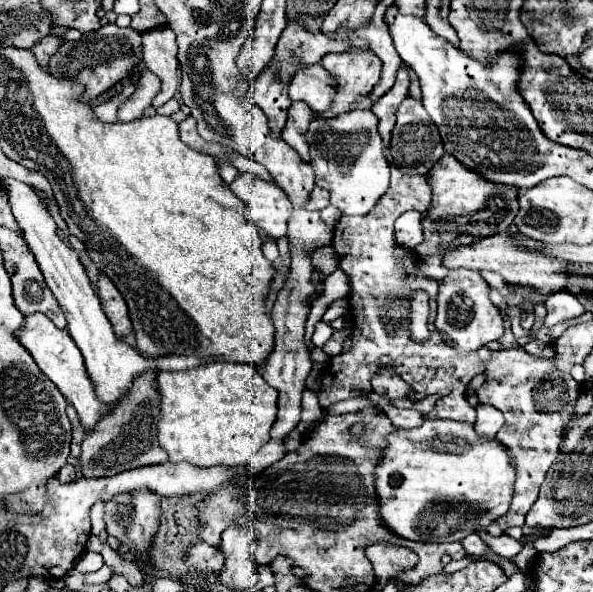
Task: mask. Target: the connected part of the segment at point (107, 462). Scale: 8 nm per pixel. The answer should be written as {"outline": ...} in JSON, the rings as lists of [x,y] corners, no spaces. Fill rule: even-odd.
{"outline":[[[156,371],[142,373],[130,393],[106,415],[96,423],[92,431],[86,433],[82,441],[82,455],[80,455],[80,469],[84,477],[108,477],[128,469],[144,467],[144,465],[158,465],[168,461],[168,455],[158,445],[156,437],[156,423],[158,423],[158,403],[160,397],[156,393]]]}

